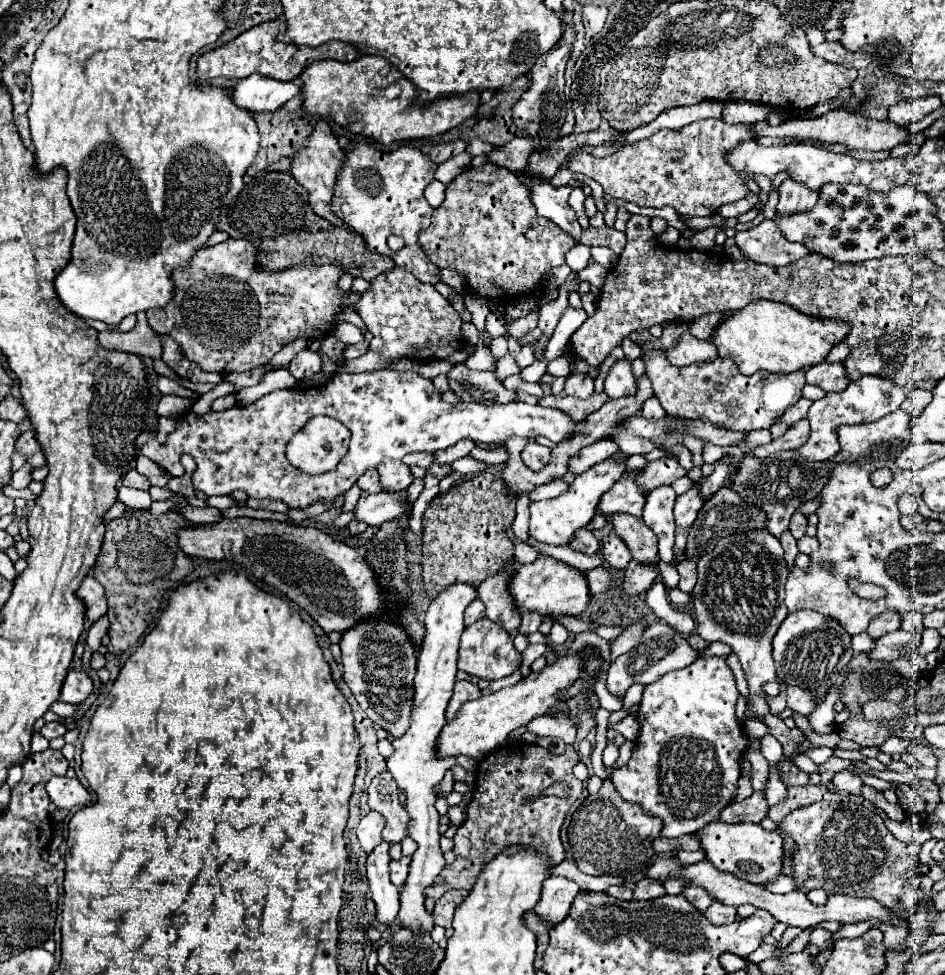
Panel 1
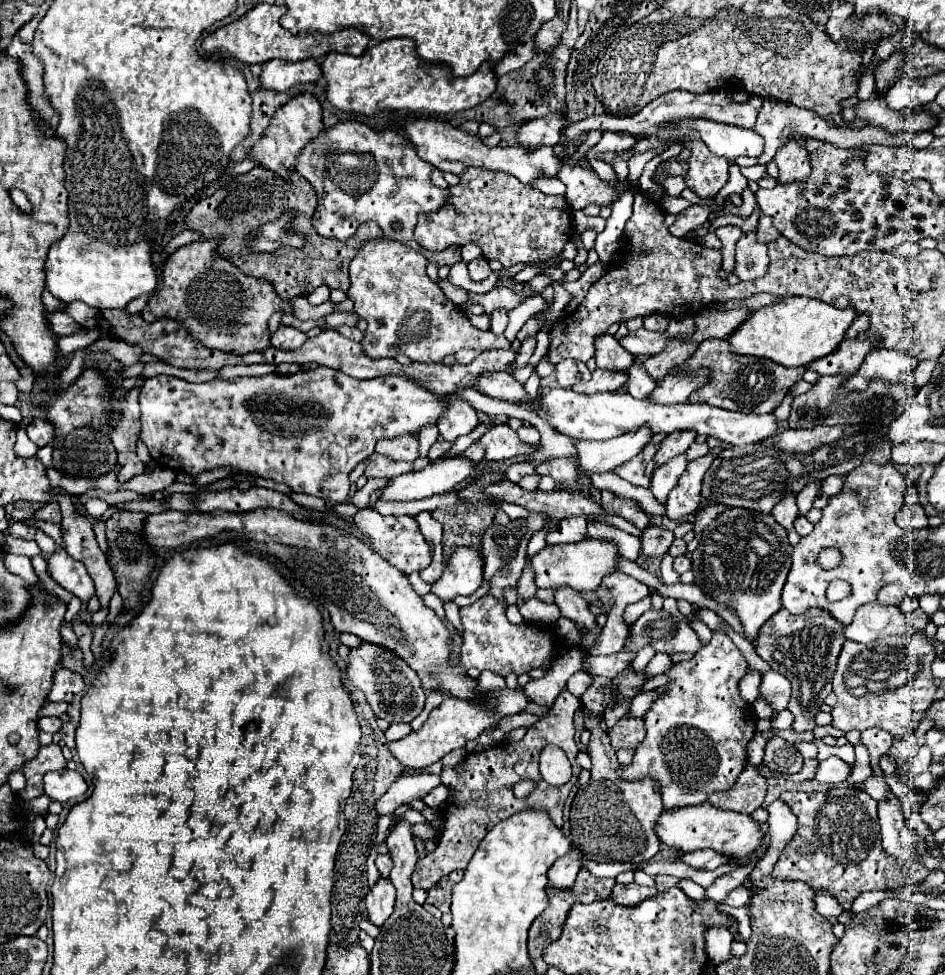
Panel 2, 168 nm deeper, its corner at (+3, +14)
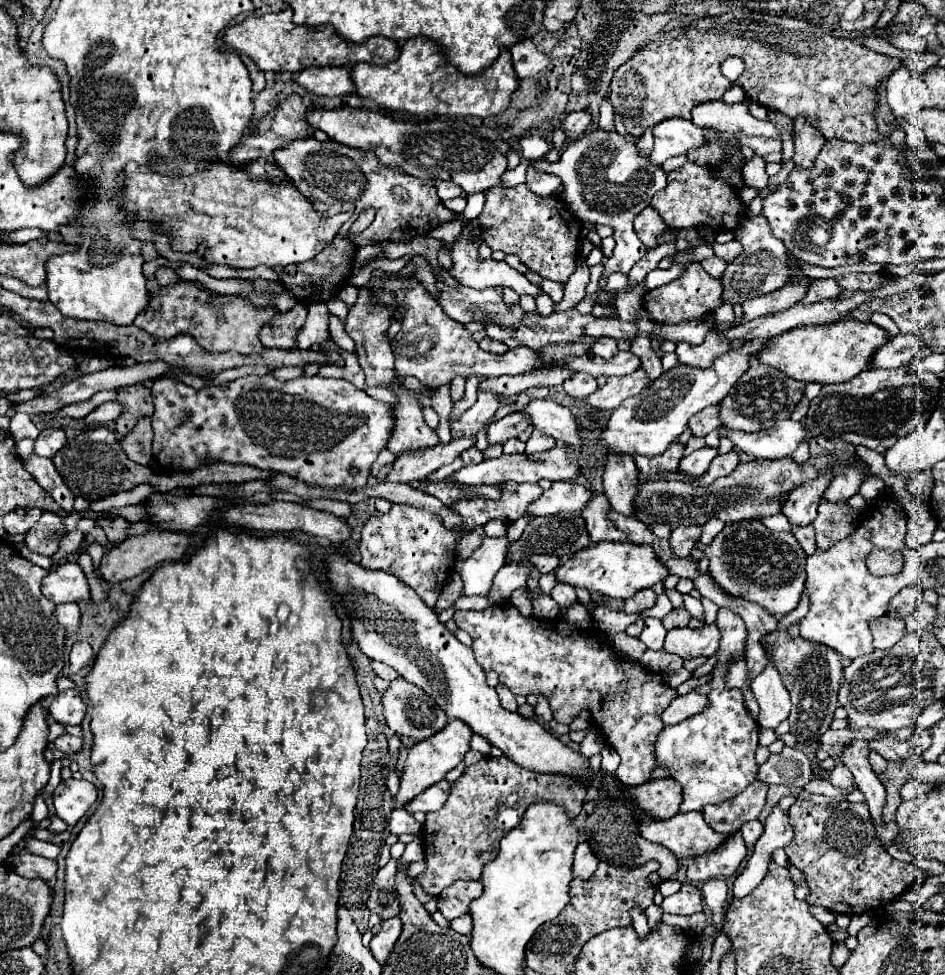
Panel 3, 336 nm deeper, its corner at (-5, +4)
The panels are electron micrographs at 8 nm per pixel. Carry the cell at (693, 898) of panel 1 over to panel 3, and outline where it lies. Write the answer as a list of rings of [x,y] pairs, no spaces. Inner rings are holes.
[[[735,832],[725,840],[723,848],[693,858],[687,866],[685,876],[689,882],[705,882],[711,878],[733,876],[739,870],[745,856],[747,856],[747,846],[741,838],[741,832]]]

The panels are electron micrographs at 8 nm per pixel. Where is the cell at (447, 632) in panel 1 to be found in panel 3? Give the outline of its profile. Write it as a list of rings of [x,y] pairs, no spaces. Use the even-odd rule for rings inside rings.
[[[485,538],[481,548],[469,558],[455,560],[455,568],[463,580],[463,596],[487,596],[493,578],[505,564],[507,538]]]

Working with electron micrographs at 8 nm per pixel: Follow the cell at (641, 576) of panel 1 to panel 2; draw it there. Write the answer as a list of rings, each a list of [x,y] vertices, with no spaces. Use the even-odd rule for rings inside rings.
[[[647,526],[641,536],[641,554],[643,556],[663,556],[671,542],[675,540],[675,534],[671,530],[665,530],[661,526]]]

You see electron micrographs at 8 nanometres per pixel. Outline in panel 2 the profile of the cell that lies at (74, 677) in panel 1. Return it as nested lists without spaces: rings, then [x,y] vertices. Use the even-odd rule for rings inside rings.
[[[59,668],[53,674],[53,686],[49,692],[49,700],[51,702],[71,702],[75,694],[79,694],[85,688],[85,682],[81,678],[81,674]]]

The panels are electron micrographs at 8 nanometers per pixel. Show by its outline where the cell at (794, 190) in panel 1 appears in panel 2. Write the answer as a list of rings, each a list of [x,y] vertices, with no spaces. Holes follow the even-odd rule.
[[[797,142],[783,144],[777,150],[773,160],[779,166],[779,178],[777,178],[777,182],[803,180],[811,172],[809,152],[807,152],[807,148],[803,144],[797,144]]]

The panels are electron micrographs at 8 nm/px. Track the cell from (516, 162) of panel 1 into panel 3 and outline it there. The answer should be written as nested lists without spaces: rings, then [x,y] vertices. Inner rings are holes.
[[[581,110],[581,112],[571,112],[567,114],[567,118],[561,122],[561,130],[565,132],[565,136],[569,140],[577,140],[579,136],[583,136],[583,132],[587,130],[587,126],[591,124],[591,114]]]

